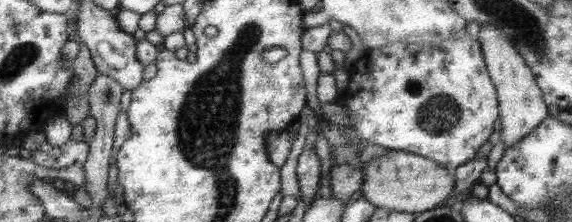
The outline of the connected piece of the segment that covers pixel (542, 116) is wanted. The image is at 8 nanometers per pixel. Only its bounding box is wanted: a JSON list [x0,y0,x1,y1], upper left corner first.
[477,24,549,148]

